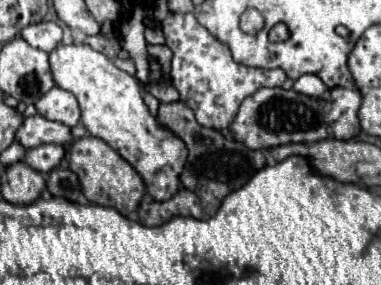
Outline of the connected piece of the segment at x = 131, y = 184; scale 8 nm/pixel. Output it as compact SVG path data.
M86 135L82 139L76 139L70 147L70 171L78 175L82 193L90 203L106 205L118 209L124 217L128 213L134 213L144 197L144 181L134 171L134 167L122 159L110 145L106 145L102 139L96 139L92 135Z

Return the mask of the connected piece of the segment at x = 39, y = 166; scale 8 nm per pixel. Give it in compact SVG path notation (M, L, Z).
M38 145L26 151L24 163L40 173L50 173L54 167L60 165L62 157L64 157L62 145Z

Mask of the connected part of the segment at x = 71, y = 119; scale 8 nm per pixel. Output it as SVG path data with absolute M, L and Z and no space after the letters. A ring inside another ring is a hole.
M52 87L44 97L40 97L36 101L36 109L42 117L50 121L60 121L68 127L74 127L80 121L80 109L76 97L60 87Z

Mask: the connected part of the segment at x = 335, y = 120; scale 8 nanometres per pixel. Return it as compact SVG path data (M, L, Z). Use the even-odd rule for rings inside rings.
M258 89L254 95L246 97L240 105L240 111L230 125L236 141L248 145L250 149L270 149L286 143L316 143L324 139L352 139L358 125L358 109L362 103L362 95L358 89L334 89L326 99L306 97L296 93L294 89ZM258 131L270 133L270 137L256 137ZM354 131L354 133L352 133Z

